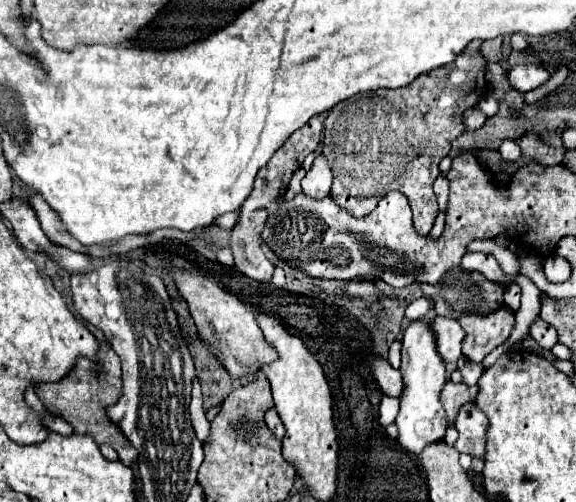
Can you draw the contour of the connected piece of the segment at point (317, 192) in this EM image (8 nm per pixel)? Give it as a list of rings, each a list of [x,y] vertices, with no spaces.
[[[319,154],[311,166],[311,170],[301,180],[303,192],[311,198],[325,198],[331,192],[331,168],[323,154]]]

